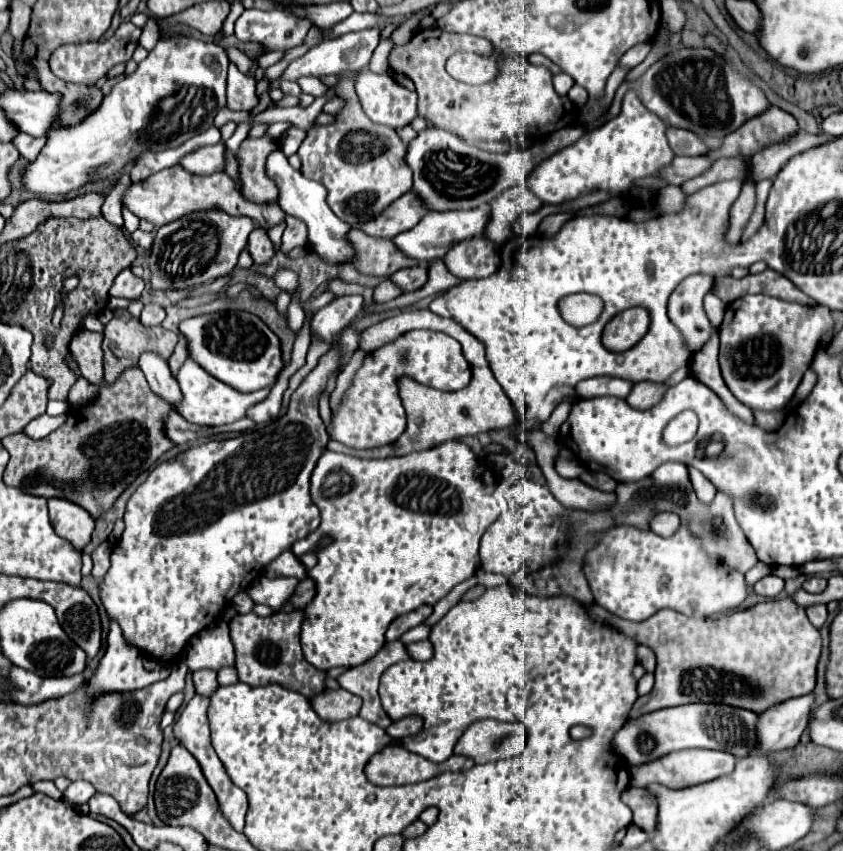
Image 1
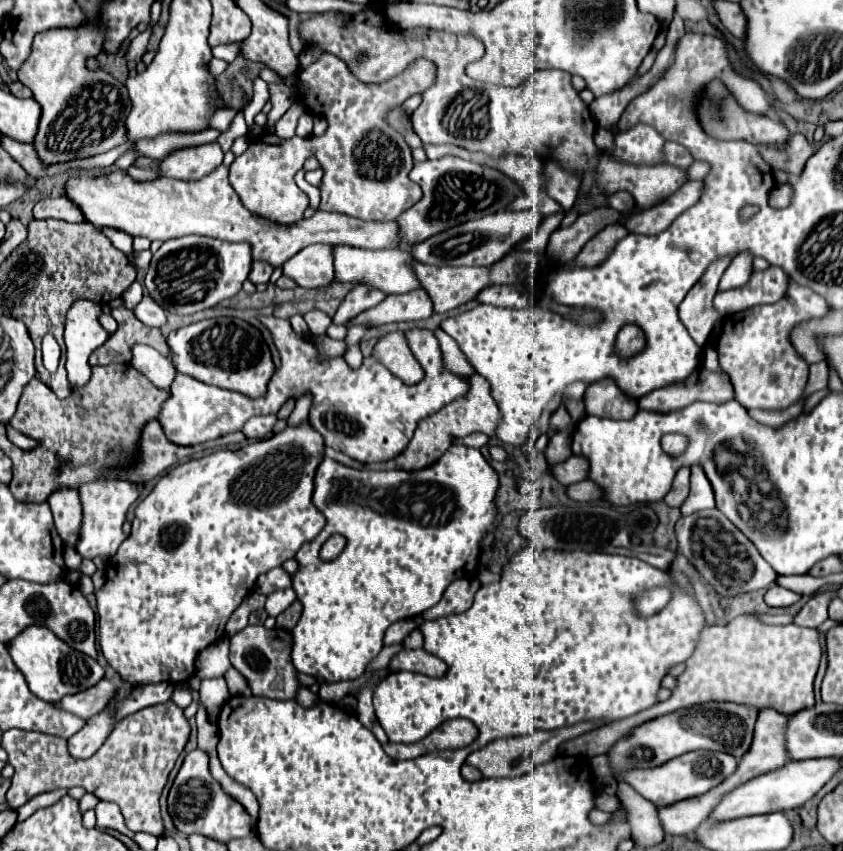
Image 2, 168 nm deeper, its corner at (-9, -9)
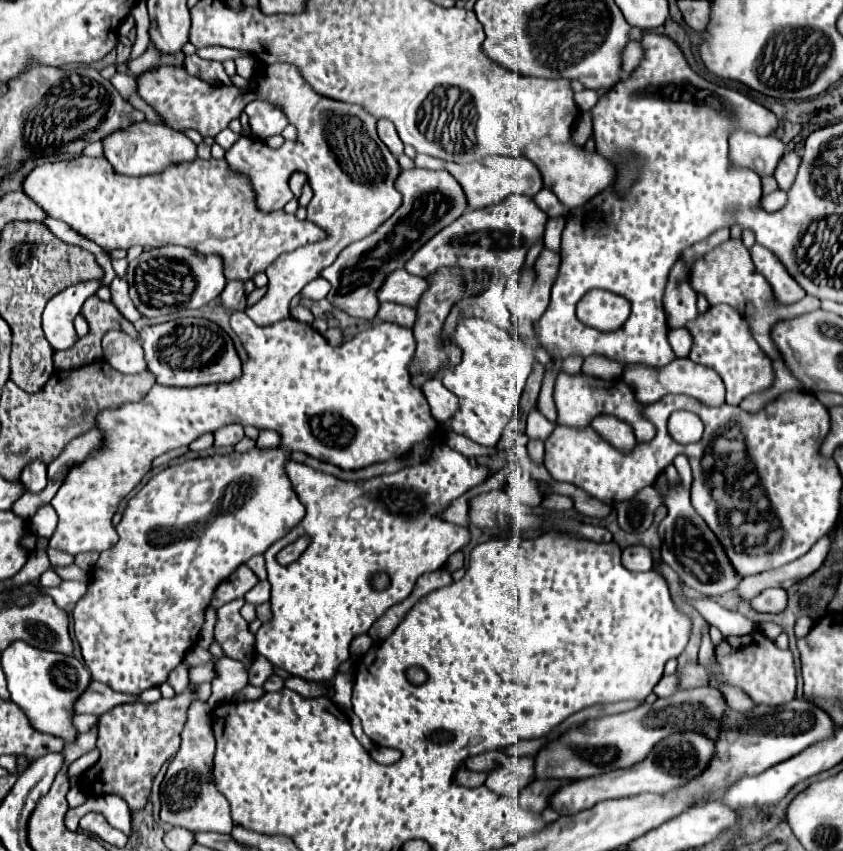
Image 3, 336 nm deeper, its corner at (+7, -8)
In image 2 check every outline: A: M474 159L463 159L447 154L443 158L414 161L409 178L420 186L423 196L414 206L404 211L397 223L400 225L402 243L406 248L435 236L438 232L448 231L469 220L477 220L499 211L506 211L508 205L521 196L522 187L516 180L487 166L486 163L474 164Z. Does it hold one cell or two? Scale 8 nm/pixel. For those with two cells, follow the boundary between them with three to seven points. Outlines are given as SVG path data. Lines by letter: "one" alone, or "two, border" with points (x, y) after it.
A: one

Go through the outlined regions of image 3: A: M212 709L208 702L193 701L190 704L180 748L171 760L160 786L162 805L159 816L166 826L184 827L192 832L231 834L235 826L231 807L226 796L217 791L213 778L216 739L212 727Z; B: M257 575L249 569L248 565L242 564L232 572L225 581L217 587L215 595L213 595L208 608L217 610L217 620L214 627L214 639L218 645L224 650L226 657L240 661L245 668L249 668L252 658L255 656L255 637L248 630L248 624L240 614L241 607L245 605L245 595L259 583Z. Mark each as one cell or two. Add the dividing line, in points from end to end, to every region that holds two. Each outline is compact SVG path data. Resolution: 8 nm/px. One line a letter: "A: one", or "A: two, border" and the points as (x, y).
A: one
B: two, border (244, 598), (239, 597), (225, 602), (217, 610)

